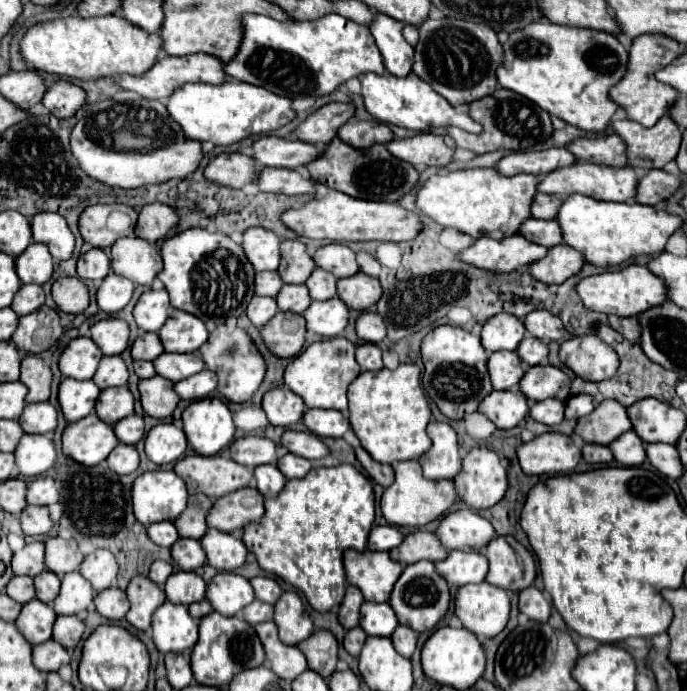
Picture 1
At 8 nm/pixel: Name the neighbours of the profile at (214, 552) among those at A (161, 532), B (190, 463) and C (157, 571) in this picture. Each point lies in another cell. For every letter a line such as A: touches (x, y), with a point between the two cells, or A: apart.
A: apart
B: apart
C: apart

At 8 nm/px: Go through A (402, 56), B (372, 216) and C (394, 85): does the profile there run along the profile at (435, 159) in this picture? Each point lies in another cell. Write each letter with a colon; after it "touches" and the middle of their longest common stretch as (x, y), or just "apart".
A: apart
B: apart
C: touches (426, 131)

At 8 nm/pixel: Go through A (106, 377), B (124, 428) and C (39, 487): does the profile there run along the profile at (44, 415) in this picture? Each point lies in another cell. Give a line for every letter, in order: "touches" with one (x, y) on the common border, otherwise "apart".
A: apart
B: apart
C: apart

